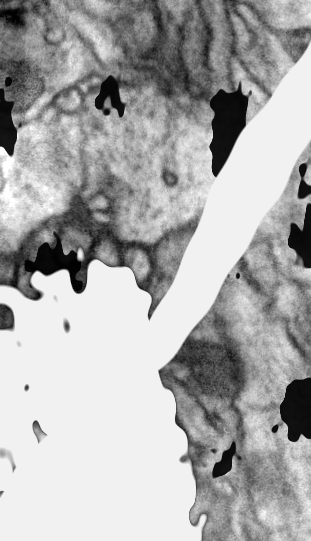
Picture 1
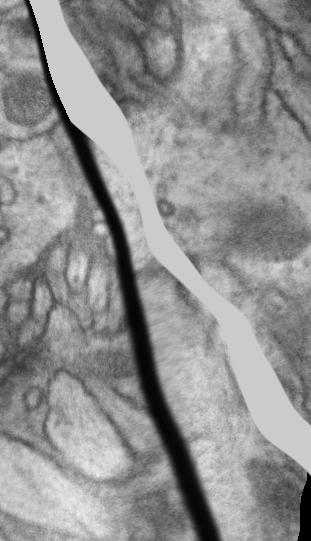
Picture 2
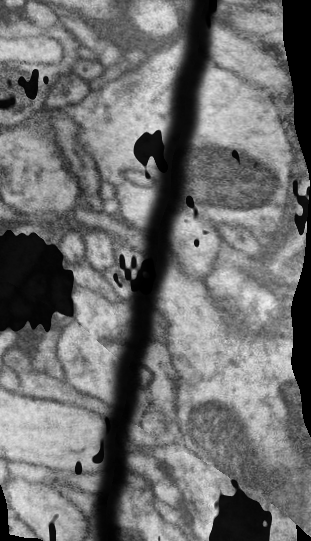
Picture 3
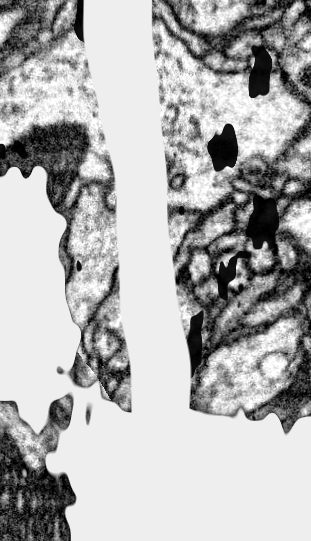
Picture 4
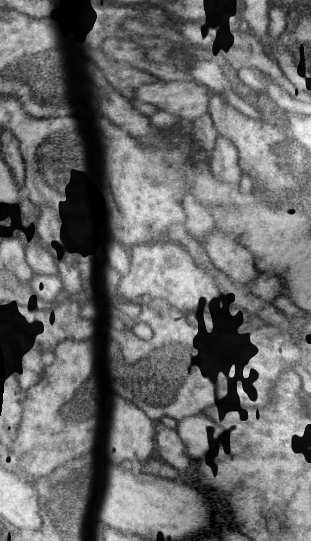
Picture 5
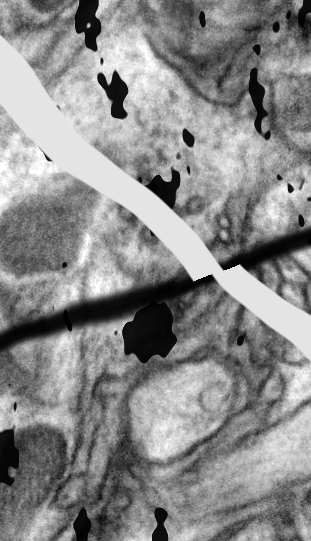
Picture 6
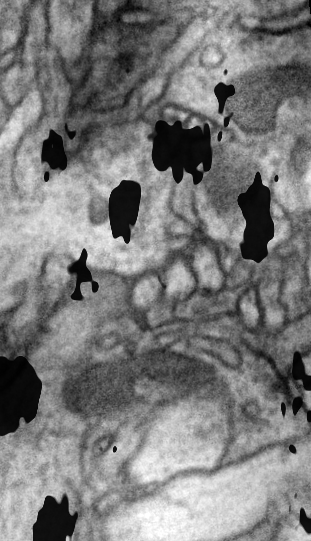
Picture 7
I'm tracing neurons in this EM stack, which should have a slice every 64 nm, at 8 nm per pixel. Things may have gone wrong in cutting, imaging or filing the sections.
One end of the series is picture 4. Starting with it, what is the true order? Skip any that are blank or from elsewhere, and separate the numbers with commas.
4, 6, 3, 2, 1, 7, 5

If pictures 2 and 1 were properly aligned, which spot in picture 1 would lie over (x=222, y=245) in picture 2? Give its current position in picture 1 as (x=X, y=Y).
(x=265, y=239)

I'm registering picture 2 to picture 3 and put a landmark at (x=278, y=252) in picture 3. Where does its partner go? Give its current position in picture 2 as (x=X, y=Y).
(x=296, y=307)

